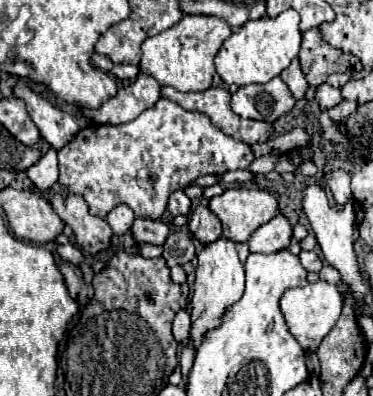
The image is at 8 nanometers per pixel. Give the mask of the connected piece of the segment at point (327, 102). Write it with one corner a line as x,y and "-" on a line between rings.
320,84
320,88
316,88
316,100
322,110
328,110
342,102
342,94
338,88
332,88
330,84

